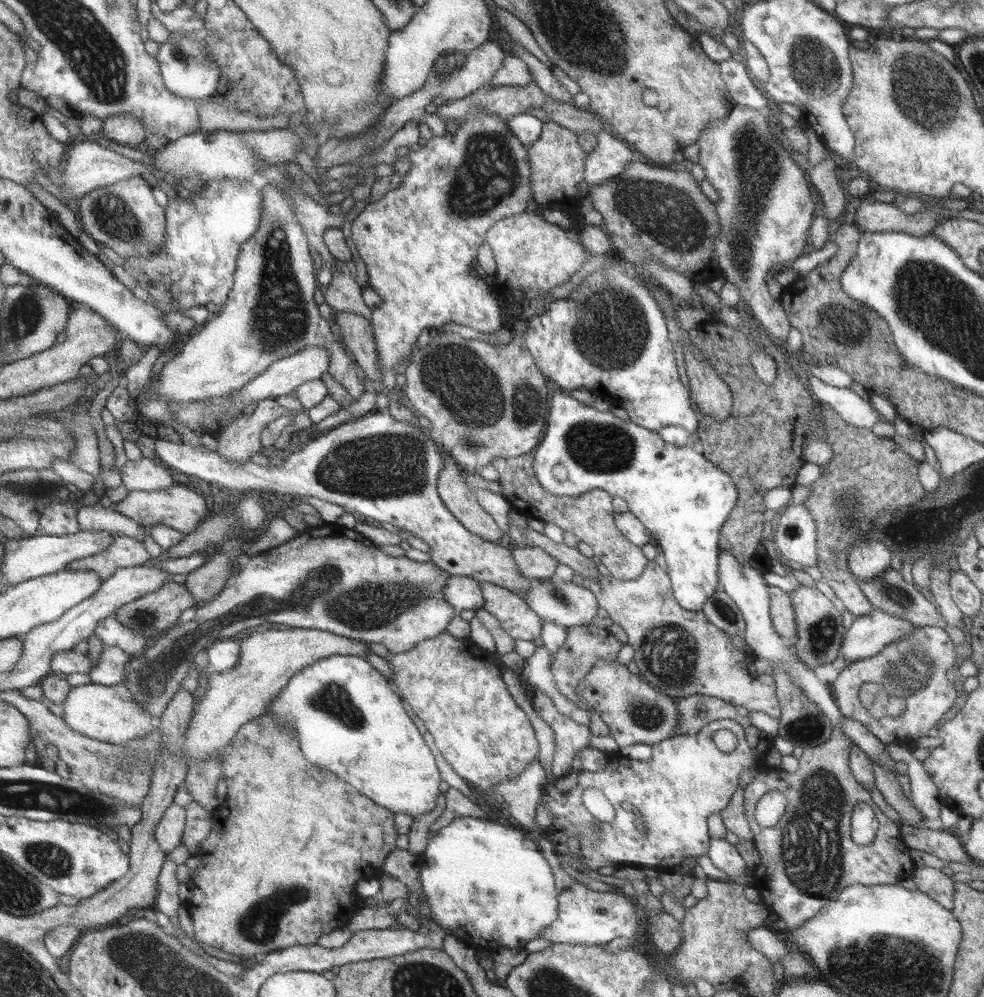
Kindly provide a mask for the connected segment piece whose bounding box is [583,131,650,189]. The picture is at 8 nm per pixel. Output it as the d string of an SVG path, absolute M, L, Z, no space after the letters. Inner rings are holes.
M600 131L595 136L598 143L588 153L584 189L622 173L632 161L650 162L644 154L632 150L627 142L620 140L612 132Z

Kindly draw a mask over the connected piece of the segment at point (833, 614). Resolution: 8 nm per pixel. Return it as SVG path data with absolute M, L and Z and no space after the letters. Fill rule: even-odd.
M800 585L789 594L792 596L792 607L795 608L796 636L798 636L798 641L794 645L794 654L798 655L798 659L813 671L819 666L836 660L842 634L844 634L842 612L816 588Z

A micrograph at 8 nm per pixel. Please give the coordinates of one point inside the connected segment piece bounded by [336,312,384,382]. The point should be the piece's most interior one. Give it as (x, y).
(357, 333)

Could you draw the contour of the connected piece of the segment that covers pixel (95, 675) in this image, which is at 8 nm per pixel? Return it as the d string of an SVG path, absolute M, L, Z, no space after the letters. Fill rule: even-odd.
M117 646L104 647L98 660L98 665L89 672L90 680L94 684L116 686L124 681L126 668L131 657Z

